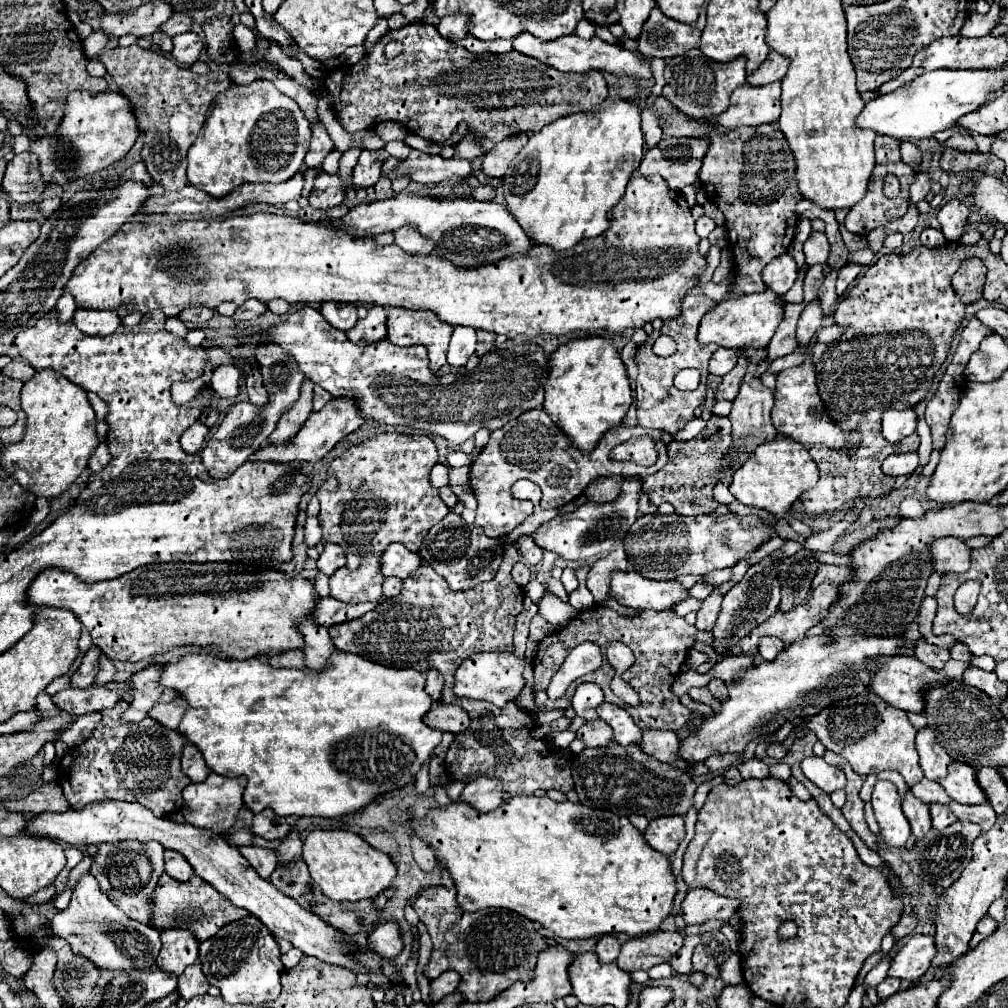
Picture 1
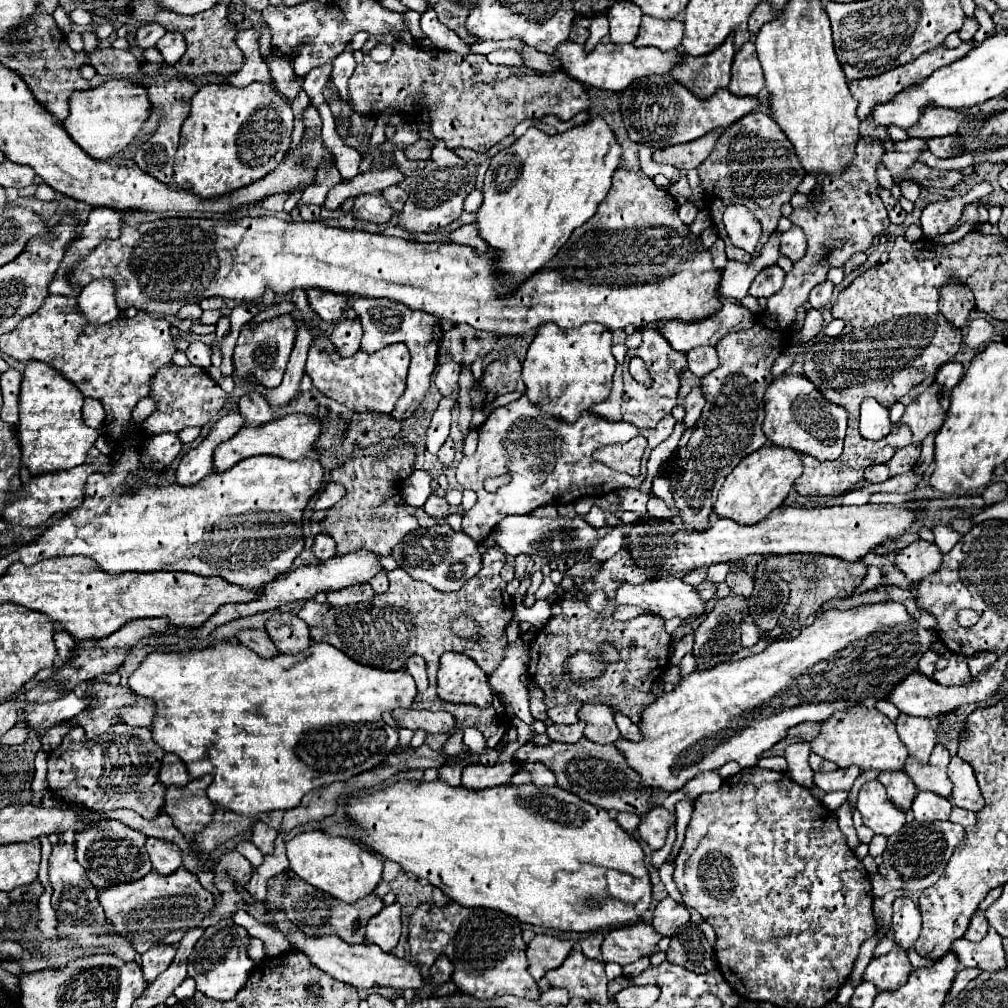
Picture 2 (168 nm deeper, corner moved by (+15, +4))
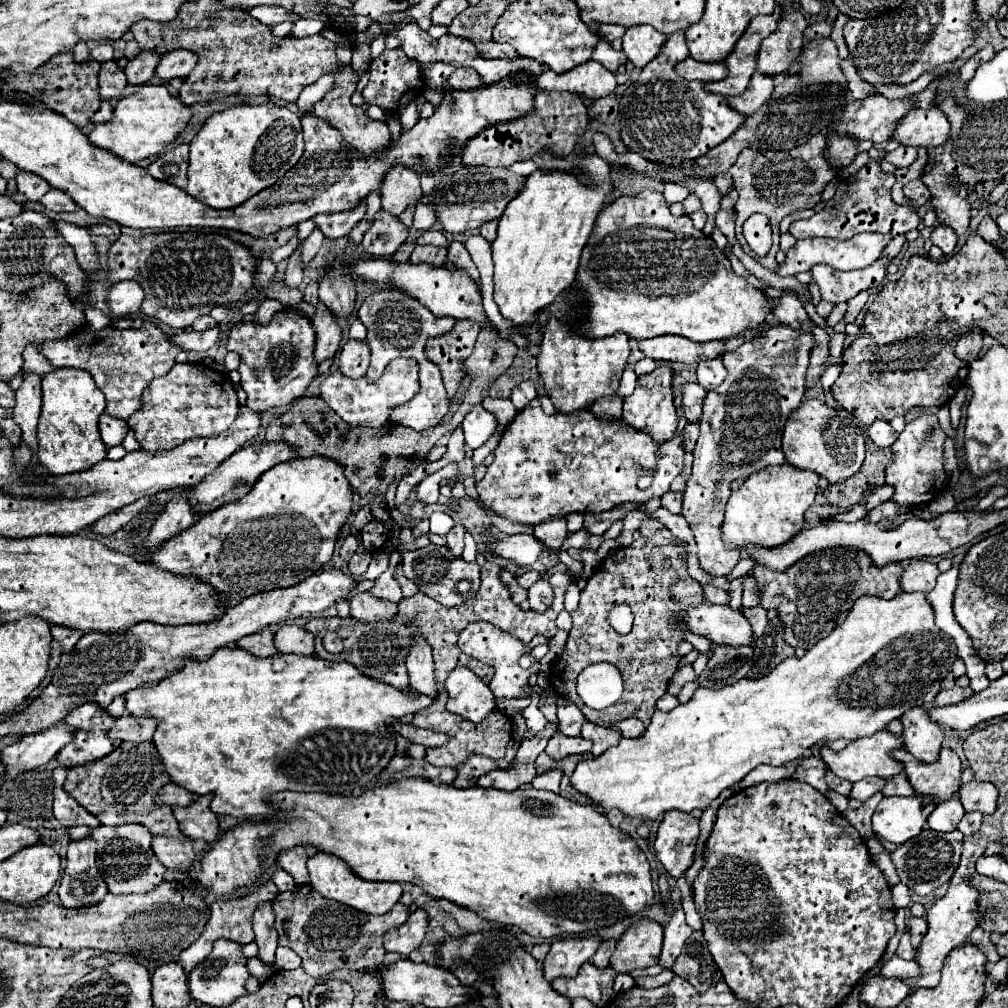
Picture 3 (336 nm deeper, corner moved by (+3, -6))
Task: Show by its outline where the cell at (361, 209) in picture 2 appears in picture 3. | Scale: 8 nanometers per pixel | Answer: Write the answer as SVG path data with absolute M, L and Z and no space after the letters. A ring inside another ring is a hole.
M379 210L361 244L371 256L393 256L405 238L407 226L399 220L399 216L393 216L387 210Z

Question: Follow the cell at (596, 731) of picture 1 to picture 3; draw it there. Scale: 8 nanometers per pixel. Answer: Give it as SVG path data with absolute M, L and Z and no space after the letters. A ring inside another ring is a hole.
M555 732L555 736L547 742L547 754L553 756L553 760L561 760L565 756L571 756L571 754L583 754L583 752L589 752L593 746L591 740L585 740L585 738L569 738L561 732Z

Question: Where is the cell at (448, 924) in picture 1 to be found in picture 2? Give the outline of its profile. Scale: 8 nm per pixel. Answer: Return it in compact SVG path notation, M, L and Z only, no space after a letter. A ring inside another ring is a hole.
M451 902L445 908L433 904L419 906L409 918L409 950L413 960L421 968L429 968L441 954L445 954L455 966L453 982L465 994L479 1000L491 1000L503 994L525 1000L537 1000L541 996L537 982L527 972L525 948L527 944L521 940L517 920L499 910L465 908Z

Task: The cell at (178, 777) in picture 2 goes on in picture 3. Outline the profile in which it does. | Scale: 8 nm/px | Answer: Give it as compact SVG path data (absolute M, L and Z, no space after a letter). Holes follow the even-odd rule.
M169 782L165 784L157 796L155 796L155 802L157 804L169 804L169 806L187 806L195 800L195 794L191 794L189 790L177 786L175 782Z

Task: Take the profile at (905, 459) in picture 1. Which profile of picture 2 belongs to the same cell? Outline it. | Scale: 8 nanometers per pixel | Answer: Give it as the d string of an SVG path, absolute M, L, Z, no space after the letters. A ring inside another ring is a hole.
M873 464L865 470L865 476L863 476L869 484L877 484L877 482L885 482L889 478L889 468L885 464Z

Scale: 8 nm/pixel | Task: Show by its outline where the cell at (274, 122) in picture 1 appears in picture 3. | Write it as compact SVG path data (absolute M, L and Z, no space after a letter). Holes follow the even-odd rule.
M275 102L239 104L207 118L191 140L185 192L211 208L235 208L257 192L273 186L303 154L301 120Z

